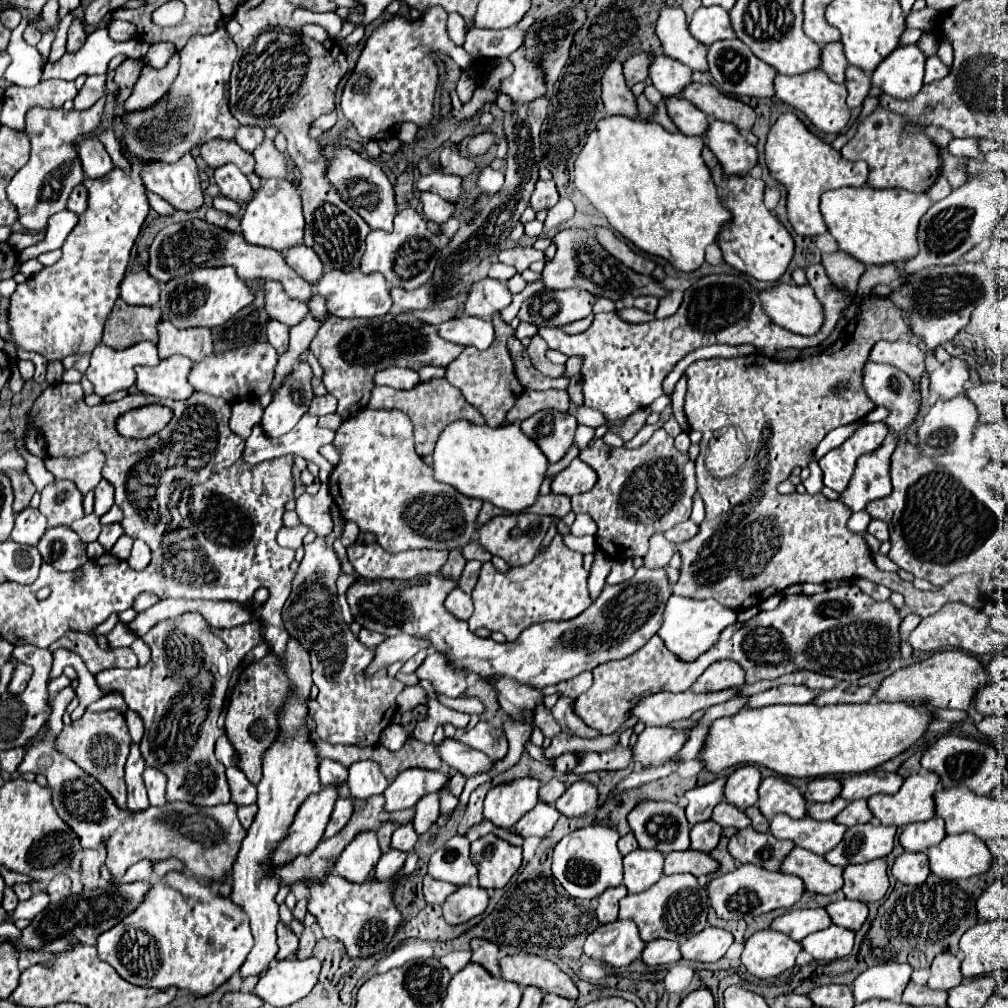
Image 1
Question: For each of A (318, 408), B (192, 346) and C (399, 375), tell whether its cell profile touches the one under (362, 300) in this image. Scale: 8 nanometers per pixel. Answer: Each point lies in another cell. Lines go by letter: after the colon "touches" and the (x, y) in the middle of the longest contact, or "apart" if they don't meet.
A: apart
B: apart
C: apart

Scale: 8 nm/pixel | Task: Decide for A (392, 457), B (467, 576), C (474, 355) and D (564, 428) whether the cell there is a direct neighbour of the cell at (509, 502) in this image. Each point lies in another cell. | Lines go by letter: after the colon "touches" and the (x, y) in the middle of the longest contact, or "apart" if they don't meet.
A: touches (453, 487)
B: apart
C: touches (493, 426)
D: touches (534, 442)

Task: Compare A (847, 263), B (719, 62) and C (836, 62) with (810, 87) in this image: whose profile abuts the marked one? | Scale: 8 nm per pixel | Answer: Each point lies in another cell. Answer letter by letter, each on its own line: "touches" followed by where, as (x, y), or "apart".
A: apart
B: touches (773, 85)
C: touches (829, 78)

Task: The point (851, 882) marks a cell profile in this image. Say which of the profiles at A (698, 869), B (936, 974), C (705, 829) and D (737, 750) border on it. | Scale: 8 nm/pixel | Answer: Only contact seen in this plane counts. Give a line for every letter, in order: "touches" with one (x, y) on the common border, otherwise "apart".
A: apart
B: apart
C: apart
D: apart

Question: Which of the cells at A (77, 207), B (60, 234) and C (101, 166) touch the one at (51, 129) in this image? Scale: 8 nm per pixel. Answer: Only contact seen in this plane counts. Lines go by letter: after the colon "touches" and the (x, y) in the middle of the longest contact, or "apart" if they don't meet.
A: touches (70, 193)
B: touches (53, 215)
C: touches (79, 160)

